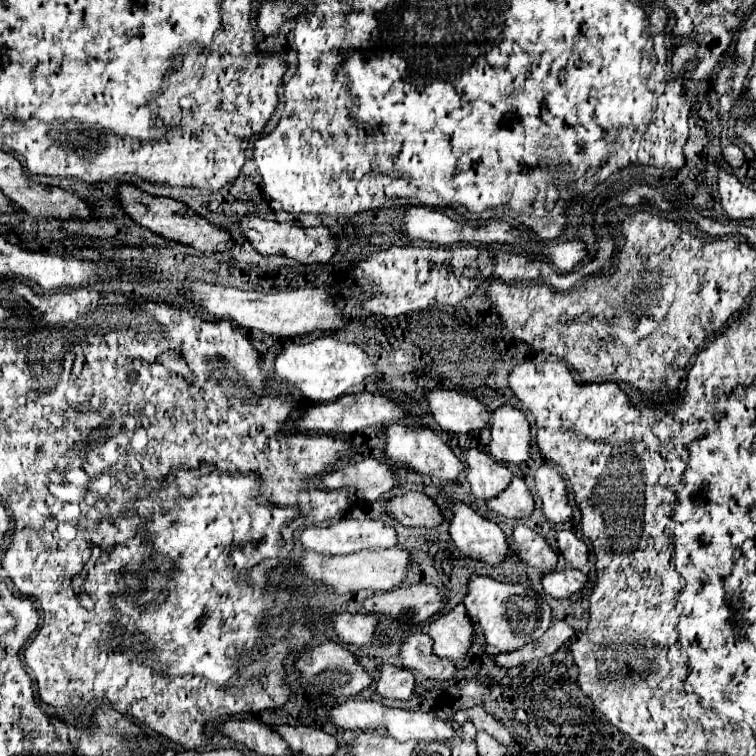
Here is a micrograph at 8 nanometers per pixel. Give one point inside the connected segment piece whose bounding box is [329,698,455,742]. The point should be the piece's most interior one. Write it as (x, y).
(355, 714)

